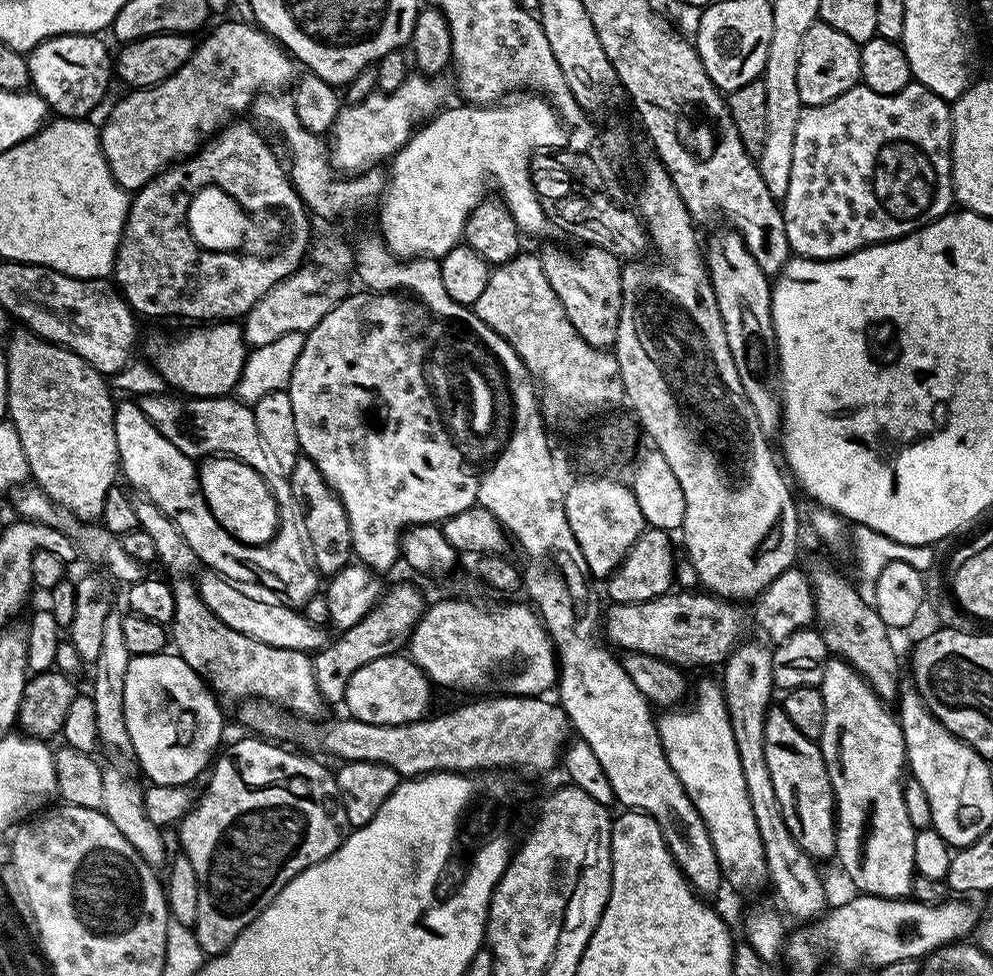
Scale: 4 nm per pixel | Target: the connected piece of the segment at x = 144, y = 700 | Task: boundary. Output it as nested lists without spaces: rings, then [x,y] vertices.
[[[168,655],[132,657],[126,670],[124,717],[132,739],[131,751],[136,752],[140,759],[140,768],[149,776],[149,781],[166,786],[188,786],[204,767],[204,771],[209,767],[214,753],[221,747],[220,735],[224,732],[224,720],[220,717],[219,706],[216,705],[217,697],[210,691],[209,685],[180,655]]]

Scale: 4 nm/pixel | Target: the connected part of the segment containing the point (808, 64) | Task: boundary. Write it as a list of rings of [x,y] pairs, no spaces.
[[[817,22],[806,30],[806,38],[802,38],[802,54],[798,54],[798,98],[801,105],[813,108],[830,103],[834,98],[846,94],[846,90],[857,87],[860,78],[860,49],[861,45],[855,44],[842,30],[834,30],[834,26]]]

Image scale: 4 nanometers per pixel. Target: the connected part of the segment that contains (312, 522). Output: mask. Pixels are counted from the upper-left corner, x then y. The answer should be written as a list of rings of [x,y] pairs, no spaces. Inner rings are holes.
[[[297,456],[294,470],[286,474],[288,485],[292,487],[292,496],[297,508],[302,510],[302,527],[306,537],[310,559],[321,577],[331,578],[353,563],[352,535],[350,534],[350,518],[338,498],[338,494],[322,478],[322,470],[314,466],[309,456]]]

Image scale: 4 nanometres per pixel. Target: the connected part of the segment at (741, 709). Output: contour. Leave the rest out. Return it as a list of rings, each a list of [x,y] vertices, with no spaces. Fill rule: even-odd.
[[[751,640],[737,644],[722,665],[724,705],[730,718],[730,730],[734,730],[734,746],[738,746],[738,762],[742,762],[742,778],[746,778],[750,806],[754,806],[754,822],[758,822],[758,834],[762,838],[770,888],[784,903],[783,911],[789,917],[792,915],[800,920],[796,922],[812,922],[826,908],[824,884],[816,869],[819,868],[817,861],[805,854],[798,842],[794,842],[790,826],[786,826],[786,818],[782,818],[782,806],[778,806],[778,794],[774,794],[770,766],[766,766],[766,714],[773,703],[774,693],[772,648],[767,643],[764,645]]]

